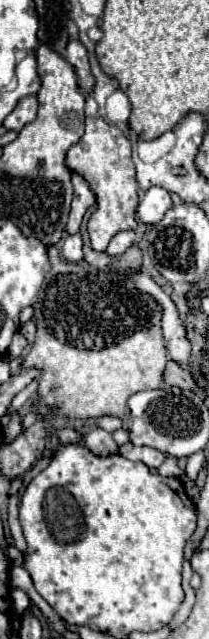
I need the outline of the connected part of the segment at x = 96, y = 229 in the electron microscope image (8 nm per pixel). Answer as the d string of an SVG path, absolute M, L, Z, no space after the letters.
M87 118L85 120L85 134L77 144L73 144L65 158L69 170L81 174L97 198L97 210L87 220L87 232L91 238L91 248L103 252L113 238L113 234L121 230L135 230L137 220L137 180L135 180L135 166L131 160L131 142L123 136L123 132L107 122L105 118Z

